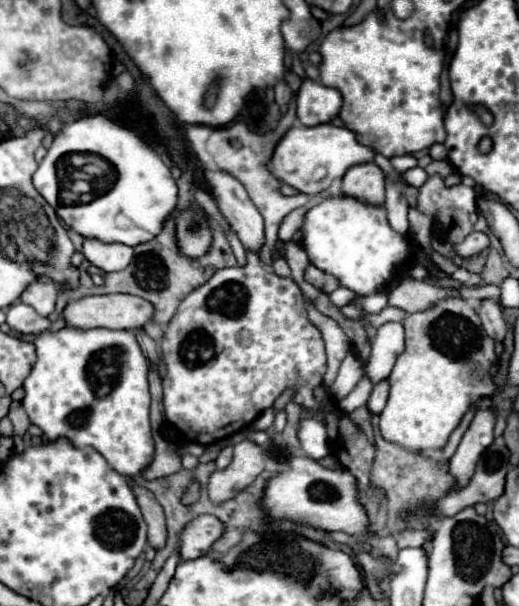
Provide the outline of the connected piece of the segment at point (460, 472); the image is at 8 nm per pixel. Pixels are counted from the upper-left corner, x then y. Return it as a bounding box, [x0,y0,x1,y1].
[450,397,496,489]

